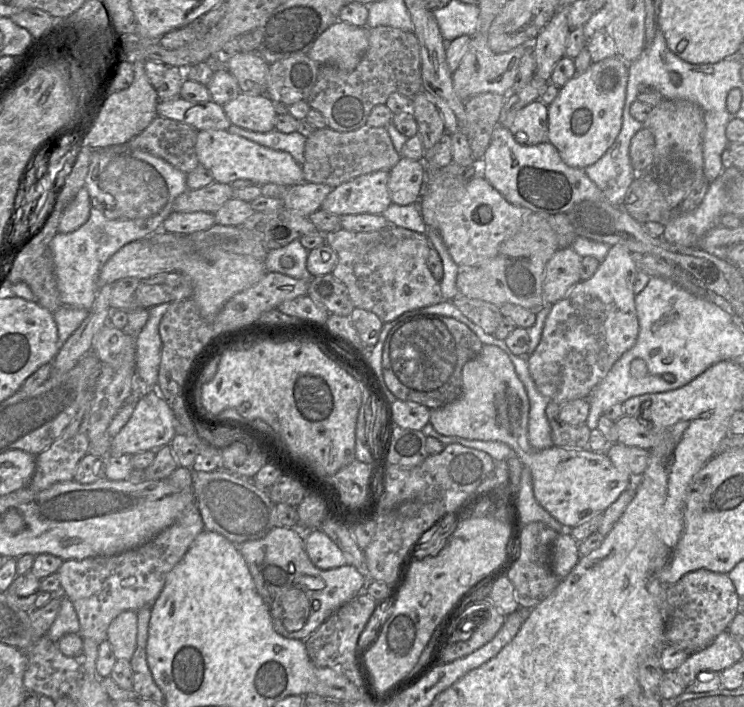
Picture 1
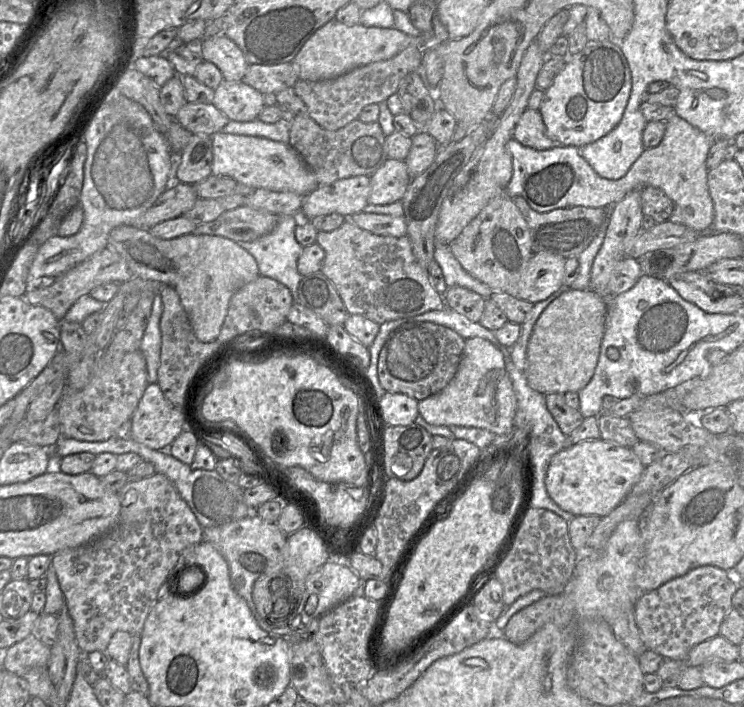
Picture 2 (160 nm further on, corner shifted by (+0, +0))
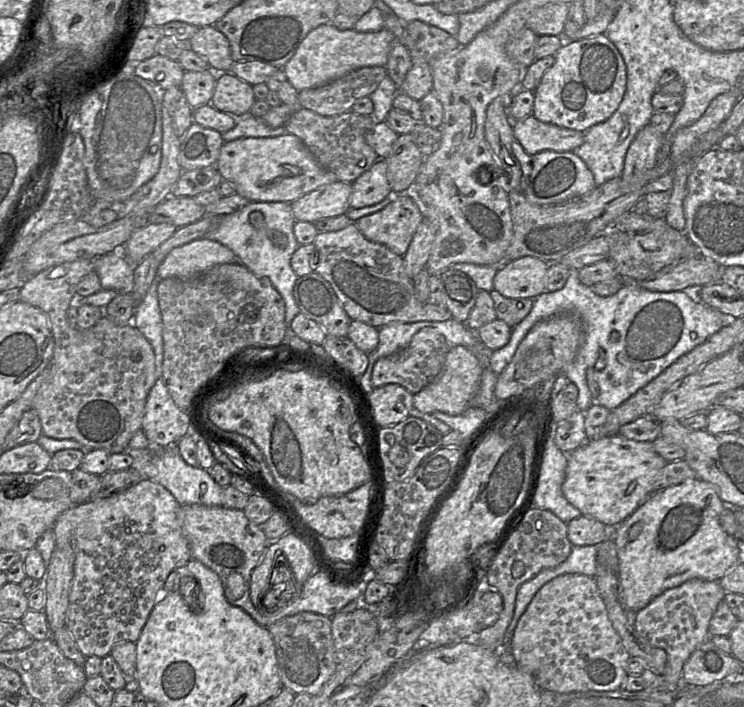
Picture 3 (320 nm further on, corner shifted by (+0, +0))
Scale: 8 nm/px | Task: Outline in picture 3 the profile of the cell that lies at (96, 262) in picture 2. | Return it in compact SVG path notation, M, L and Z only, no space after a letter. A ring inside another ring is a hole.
M93 259L64 262L44 269L27 279L20 287L19 300L47 314L54 339L50 378L37 391L31 408L38 414L44 436L75 440L87 451L103 449L109 454L123 453L131 437L141 430L146 399L156 381L155 356L149 341L132 323L116 325L105 313L95 325L87 329L69 325L67 309L71 302L76 301L78 283L91 271L95 271Z

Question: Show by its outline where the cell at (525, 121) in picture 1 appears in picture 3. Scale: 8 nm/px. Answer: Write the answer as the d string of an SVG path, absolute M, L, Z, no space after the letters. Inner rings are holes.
M532 114L513 122L513 133L529 155L543 151L571 152L584 140L583 132L541 122Z

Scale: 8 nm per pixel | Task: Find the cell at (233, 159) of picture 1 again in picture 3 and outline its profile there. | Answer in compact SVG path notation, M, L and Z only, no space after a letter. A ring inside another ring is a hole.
M285 133L273 137L247 137L224 142L220 149L216 167L224 180L229 181L236 193L249 202L288 202L320 187L335 182L337 176L321 166L302 140L294 134Z

